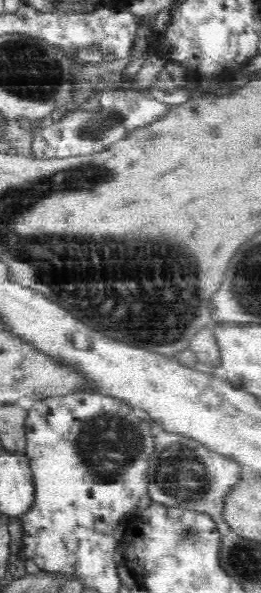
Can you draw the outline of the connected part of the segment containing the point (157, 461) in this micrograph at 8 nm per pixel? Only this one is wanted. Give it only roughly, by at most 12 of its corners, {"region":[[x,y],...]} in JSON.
{"region":[[155,431],[148,495],[224,519],[243,464]]}

